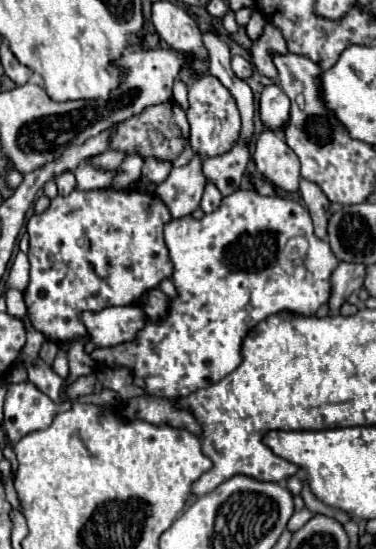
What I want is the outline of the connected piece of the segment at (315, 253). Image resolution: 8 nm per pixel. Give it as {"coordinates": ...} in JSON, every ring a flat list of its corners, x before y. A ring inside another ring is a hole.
{"coordinates":[[238,190,226,196,222,200,222,212,218,208,218,212,212,212,200,220,192,216,170,220,164,226,164,240,174,264,172,280,178,290,178,296,170,300,166,316,158,320,146,318,144,328,138,330,136,338,130,342,110,348,96,348,90,352,96,368,130,368,134,376,144,378,146,392,160,398,188,396,194,390,206,388,208,382,216,384,222,380,222,376,238,368,242,362,242,336,246,336,246,332,266,316,282,310,312,316,322,304,326,304,326,296,330,296,330,272,338,266,330,246,314,236,310,214,300,202,284,196,262,196,256,190],[296,236,308,240,308,250,296,260,296,270,290,276,280,266,278,254,286,248,286,242]]}

